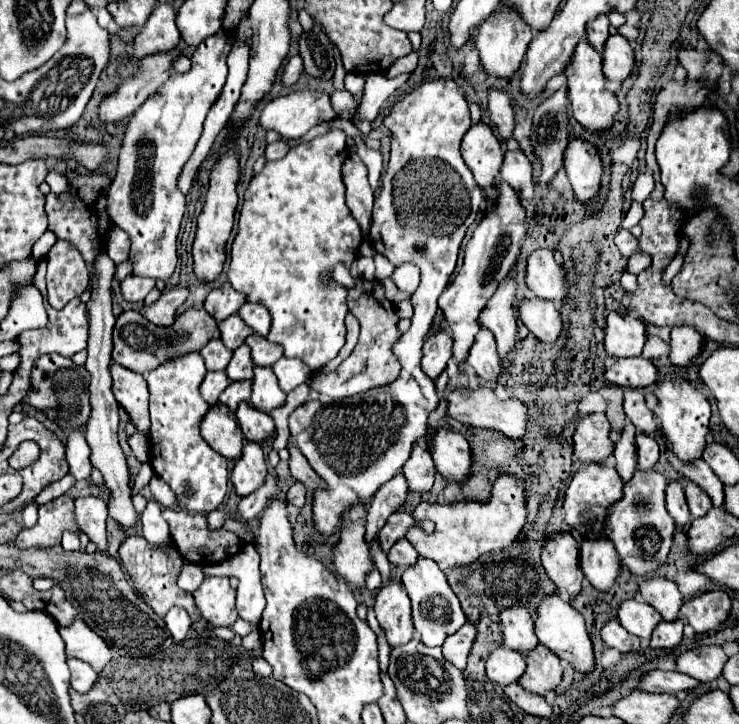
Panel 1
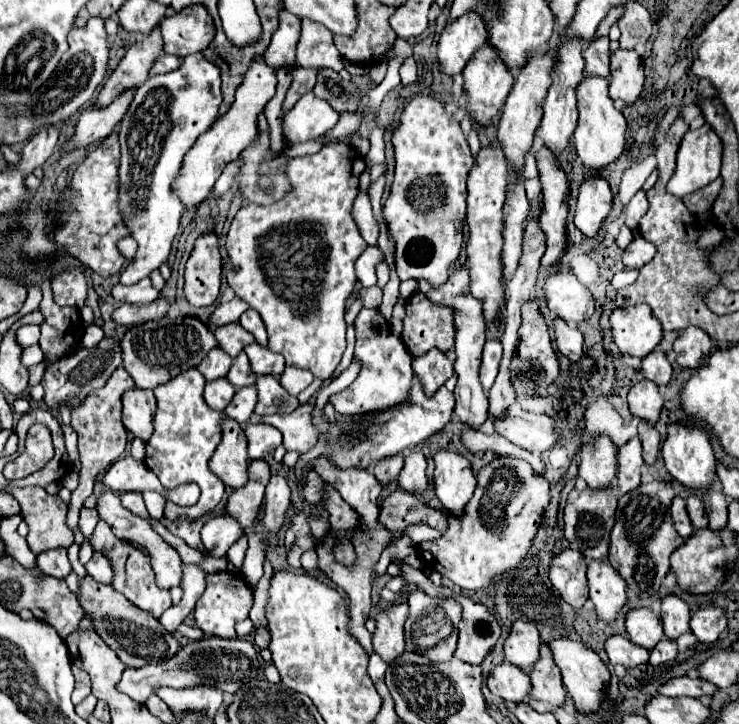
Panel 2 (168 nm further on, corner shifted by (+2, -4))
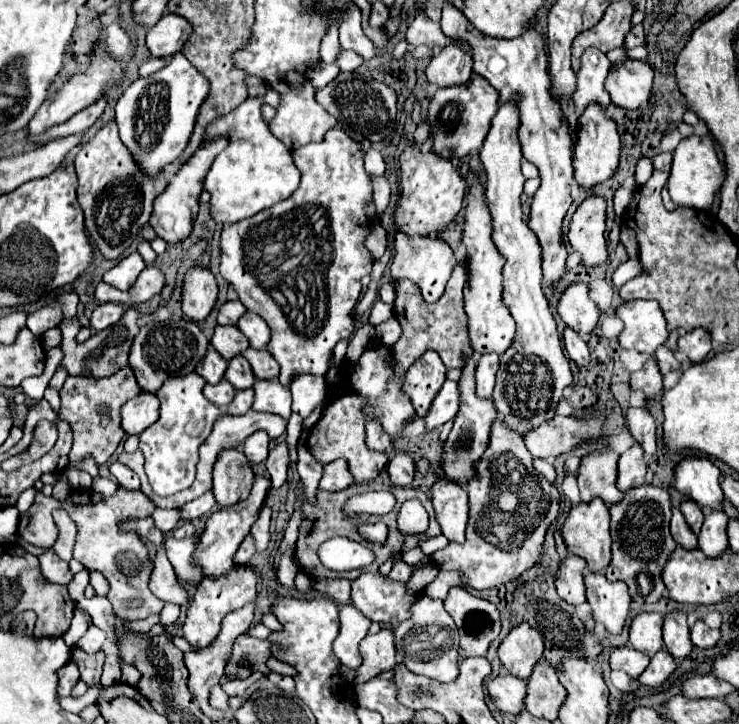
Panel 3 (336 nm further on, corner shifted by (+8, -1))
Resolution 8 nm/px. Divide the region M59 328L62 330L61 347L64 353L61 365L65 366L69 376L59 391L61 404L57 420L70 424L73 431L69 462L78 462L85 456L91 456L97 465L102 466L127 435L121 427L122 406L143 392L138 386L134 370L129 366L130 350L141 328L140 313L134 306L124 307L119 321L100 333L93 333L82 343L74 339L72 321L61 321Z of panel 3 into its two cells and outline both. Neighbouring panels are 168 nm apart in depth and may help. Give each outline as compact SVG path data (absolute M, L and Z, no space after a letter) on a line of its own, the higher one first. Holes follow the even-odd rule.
M134 306L124 307L122 318L113 325L93 333L87 341L77 343L74 339L74 323L72 321L61 321L59 328L62 330L63 358L61 365L67 369L69 376L86 375L94 378L111 377L118 370L129 366L129 355L135 337L141 328L141 319L138 309Z
M130 366L123 367L111 377L105 378L86 375L68 376L59 391L61 404L57 420L70 424L73 431L74 441L69 453L69 462L78 462L85 456L91 456L96 460L97 465L105 465L117 451L122 438L127 435L121 427L122 406L142 392L134 370Z

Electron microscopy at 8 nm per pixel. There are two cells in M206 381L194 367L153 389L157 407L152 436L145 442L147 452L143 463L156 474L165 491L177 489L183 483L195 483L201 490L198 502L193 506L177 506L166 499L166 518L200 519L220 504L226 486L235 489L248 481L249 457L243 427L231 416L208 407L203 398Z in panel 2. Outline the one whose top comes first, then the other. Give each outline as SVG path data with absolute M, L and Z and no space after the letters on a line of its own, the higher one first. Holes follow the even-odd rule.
M197 367L180 372L177 376L153 389L157 407L153 417L153 433L145 442L147 449L144 465L156 474L165 491L177 489L179 484L195 483L200 487L198 502L189 507L177 506L173 501L165 503L164 517L196 520L204 514L213 512L225 494L224 482L213 474L209 467L216 447L221 439L220 420L225 413L212 410L203 398L206 379Z
M228 415L223 416L219 426L221 439L209 460L210 470L220 477L225 486L232 489L242 487L248 481L249 466L243 427Z

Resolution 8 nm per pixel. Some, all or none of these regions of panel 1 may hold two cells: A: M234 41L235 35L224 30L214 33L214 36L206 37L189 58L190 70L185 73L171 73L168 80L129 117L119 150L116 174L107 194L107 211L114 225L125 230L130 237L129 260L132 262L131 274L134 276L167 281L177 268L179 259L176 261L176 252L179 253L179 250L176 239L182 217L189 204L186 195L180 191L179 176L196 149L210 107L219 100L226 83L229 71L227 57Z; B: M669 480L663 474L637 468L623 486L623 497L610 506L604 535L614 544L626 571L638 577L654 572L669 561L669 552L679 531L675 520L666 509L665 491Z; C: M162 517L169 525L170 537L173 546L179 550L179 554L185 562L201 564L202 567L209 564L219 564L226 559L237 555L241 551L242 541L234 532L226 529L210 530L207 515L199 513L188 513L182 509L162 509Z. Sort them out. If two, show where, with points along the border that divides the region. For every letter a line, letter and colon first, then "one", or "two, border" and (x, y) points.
A: one
B: one
C: one

